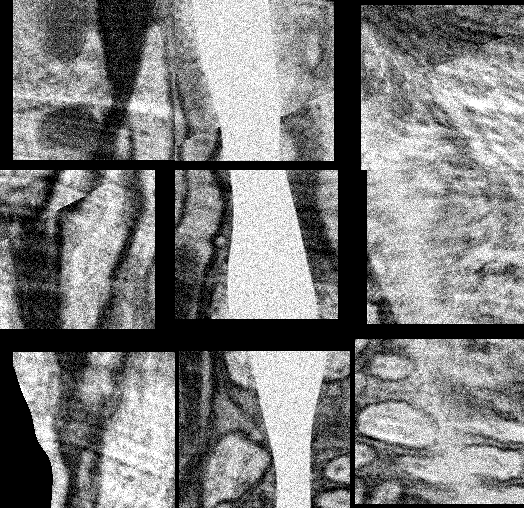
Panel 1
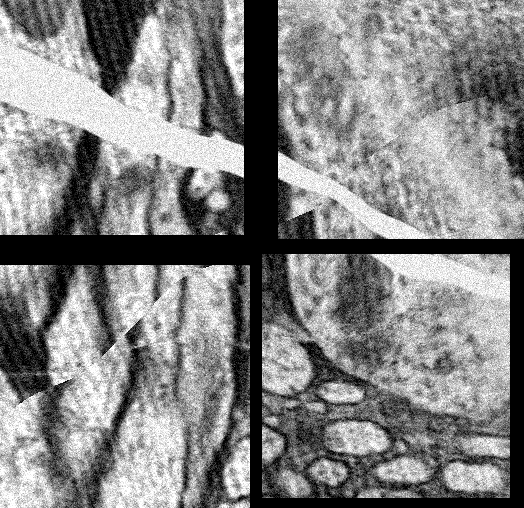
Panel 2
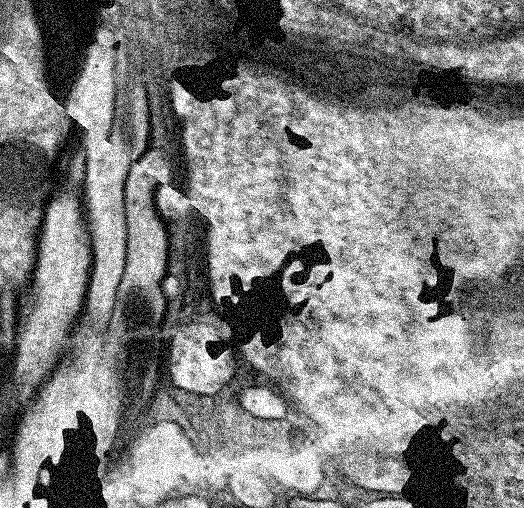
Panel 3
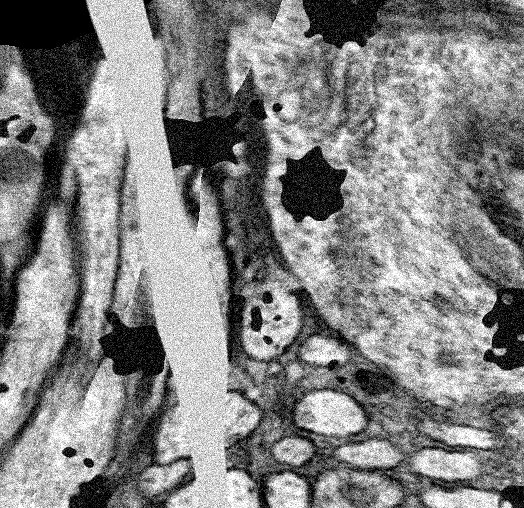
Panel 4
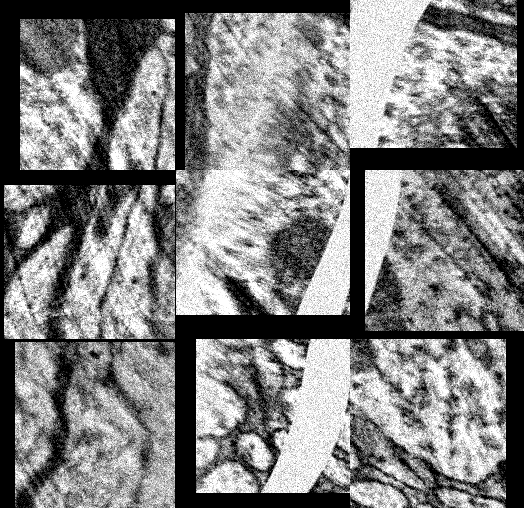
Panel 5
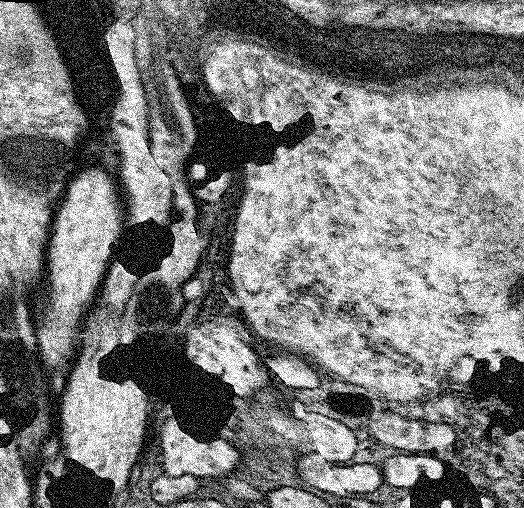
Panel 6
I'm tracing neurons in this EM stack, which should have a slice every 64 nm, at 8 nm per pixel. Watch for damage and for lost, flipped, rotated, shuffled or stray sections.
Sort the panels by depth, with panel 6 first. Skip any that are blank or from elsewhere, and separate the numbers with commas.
6, 3, 1, 4, 2, 5

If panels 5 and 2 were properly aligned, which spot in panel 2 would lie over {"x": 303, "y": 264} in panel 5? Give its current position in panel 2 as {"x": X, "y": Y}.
{"x": 356, "y": 301}

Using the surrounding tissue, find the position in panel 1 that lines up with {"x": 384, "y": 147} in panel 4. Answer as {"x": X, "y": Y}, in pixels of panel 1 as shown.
{"x": 479, "y": 142}

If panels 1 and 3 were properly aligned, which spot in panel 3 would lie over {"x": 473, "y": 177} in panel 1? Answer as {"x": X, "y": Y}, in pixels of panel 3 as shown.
{"x": 272, "y": 231}

